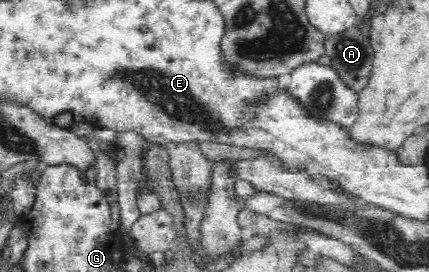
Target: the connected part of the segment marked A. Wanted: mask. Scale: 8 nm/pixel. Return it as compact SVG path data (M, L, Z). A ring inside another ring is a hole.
M358 26L338 32L338 35L325 36L326 54L331 57L330 65L338 72L338 75L351 89L357 93L366 87L367 79L373 66L374 50L370 38L364 36Z

